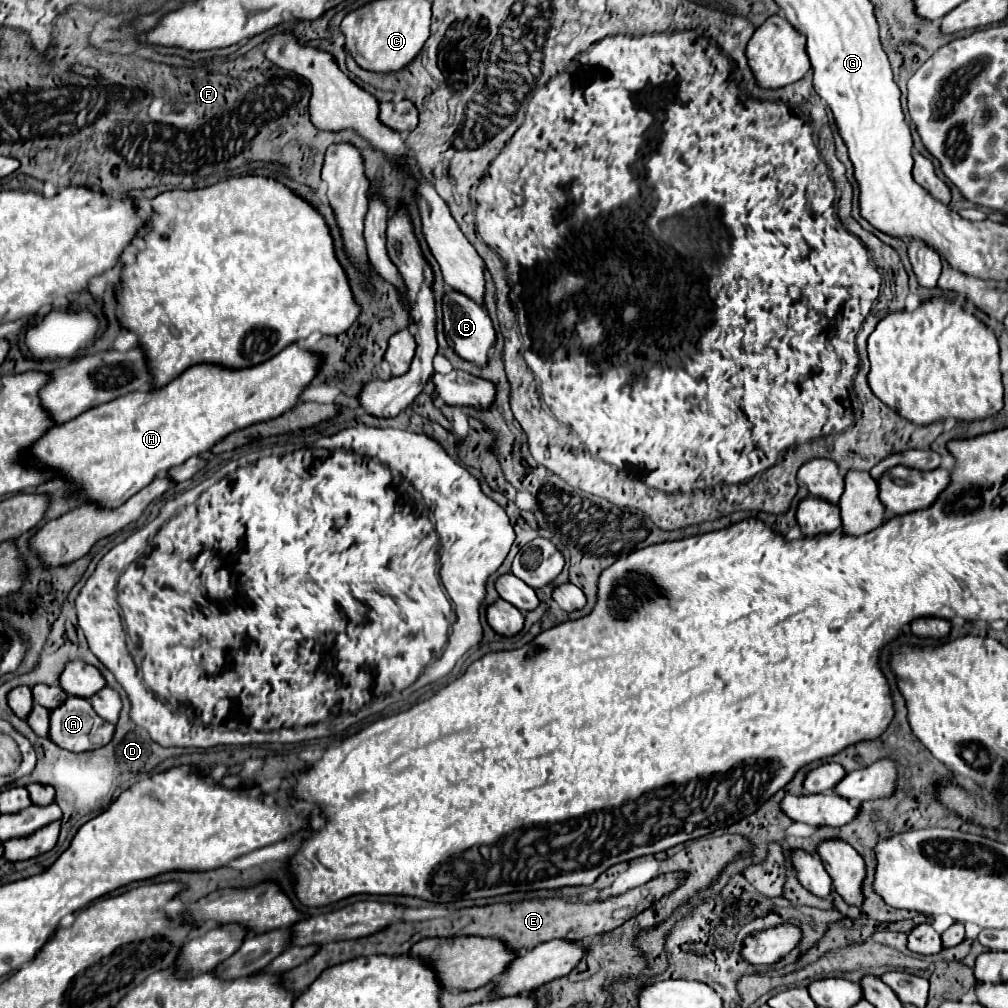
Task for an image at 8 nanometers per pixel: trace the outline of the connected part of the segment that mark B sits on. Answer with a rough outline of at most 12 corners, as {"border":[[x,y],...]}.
{"border":[[446,287],[448,345],[478,367],[488,365],[496,331],[488,313]]}

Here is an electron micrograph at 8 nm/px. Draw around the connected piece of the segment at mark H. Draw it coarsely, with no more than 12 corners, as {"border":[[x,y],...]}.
{"border":[[298,343],[198,363],[52,427],[30,459],[114,509],[224,435],[290,411]]}

